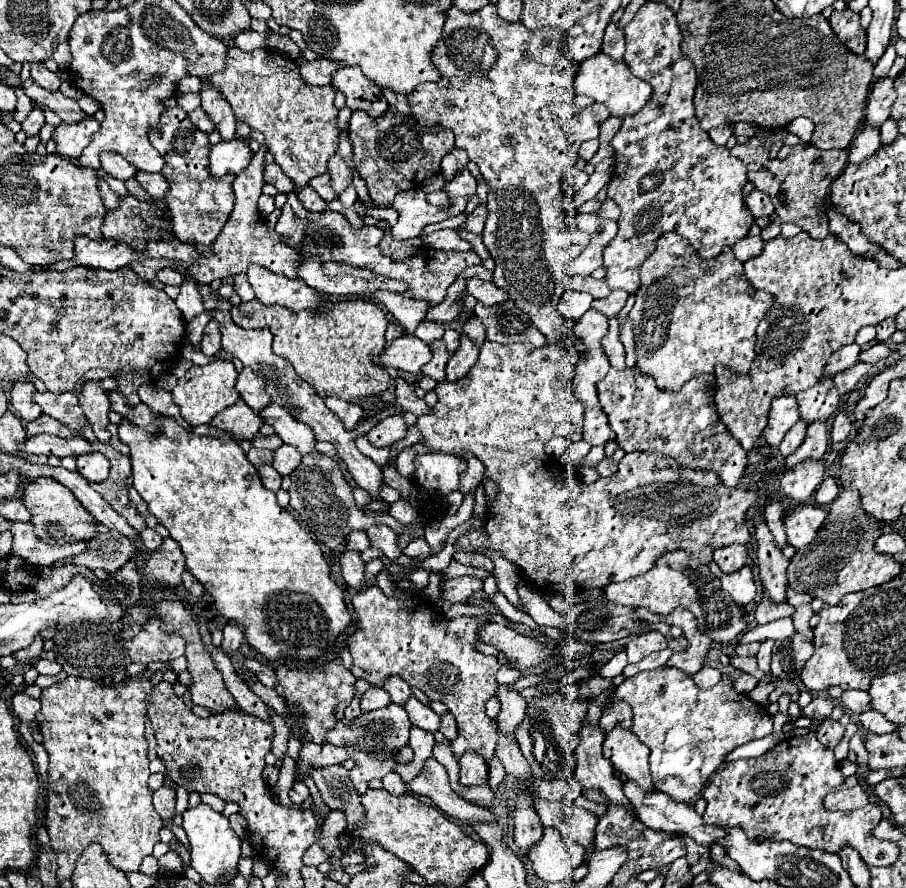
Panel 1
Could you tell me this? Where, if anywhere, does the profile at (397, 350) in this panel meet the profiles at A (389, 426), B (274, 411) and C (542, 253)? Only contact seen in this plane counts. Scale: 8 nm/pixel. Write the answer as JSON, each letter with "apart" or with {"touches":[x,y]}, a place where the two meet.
{"A":"apart","B":"apart","C":"apart"}

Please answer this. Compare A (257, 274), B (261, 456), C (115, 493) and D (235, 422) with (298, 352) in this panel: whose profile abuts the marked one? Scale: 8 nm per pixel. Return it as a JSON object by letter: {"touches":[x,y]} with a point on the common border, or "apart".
{"A":{"touches":[291,308]},"B":"apart","C":"apart","D":"apart"}

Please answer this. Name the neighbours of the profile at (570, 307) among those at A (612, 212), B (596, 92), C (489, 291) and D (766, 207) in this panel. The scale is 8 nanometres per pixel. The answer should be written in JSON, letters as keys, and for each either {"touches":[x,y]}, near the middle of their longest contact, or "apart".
{"A":"apart","B":"apart","C":"apart","D":"apart"}

